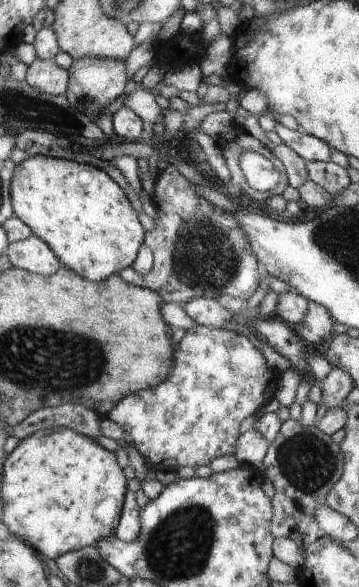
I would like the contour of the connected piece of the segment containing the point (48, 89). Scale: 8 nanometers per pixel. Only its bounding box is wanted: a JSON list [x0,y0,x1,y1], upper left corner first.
[27,58,69,95]

